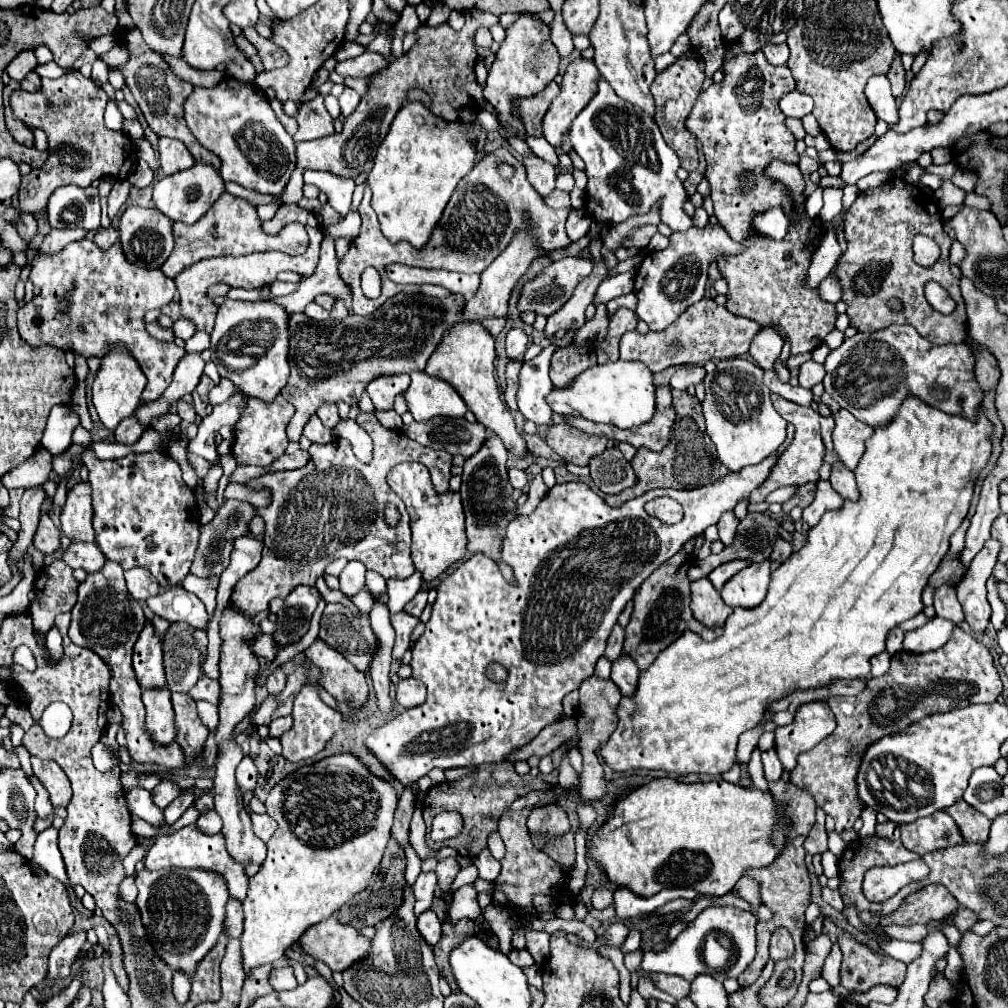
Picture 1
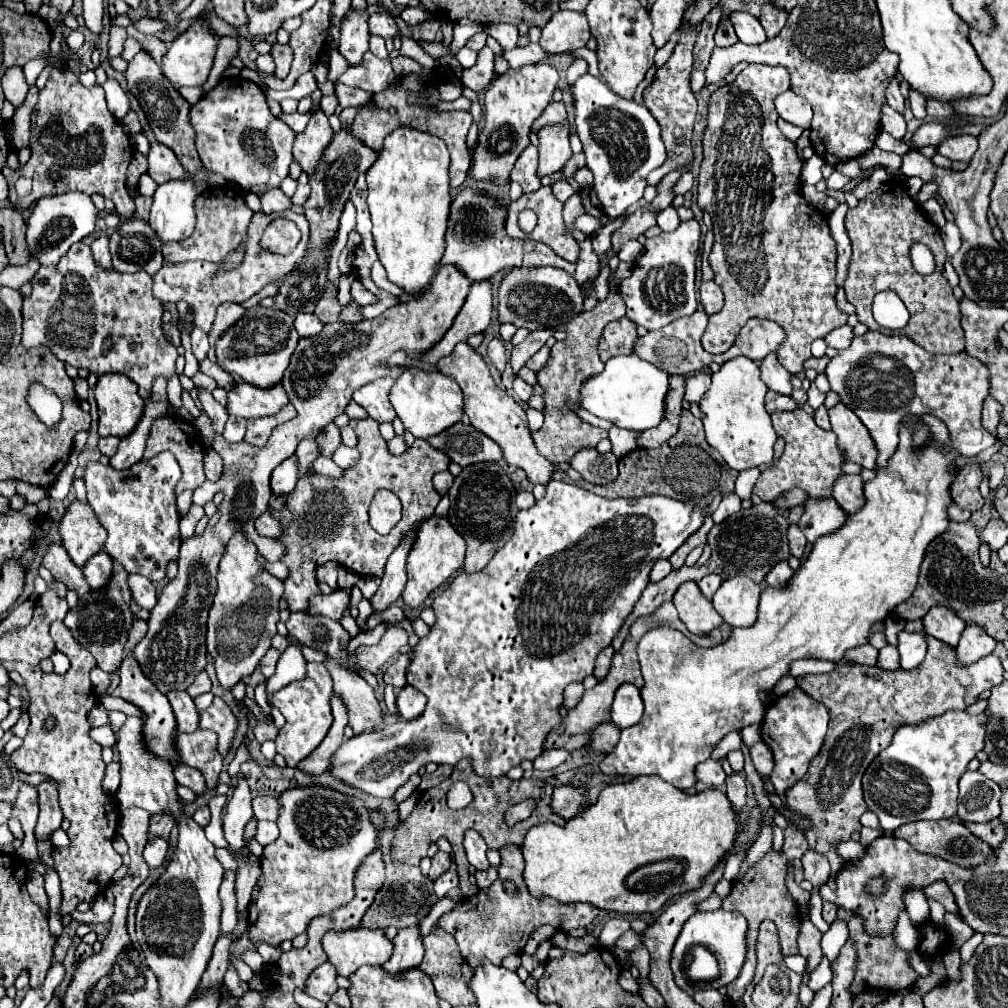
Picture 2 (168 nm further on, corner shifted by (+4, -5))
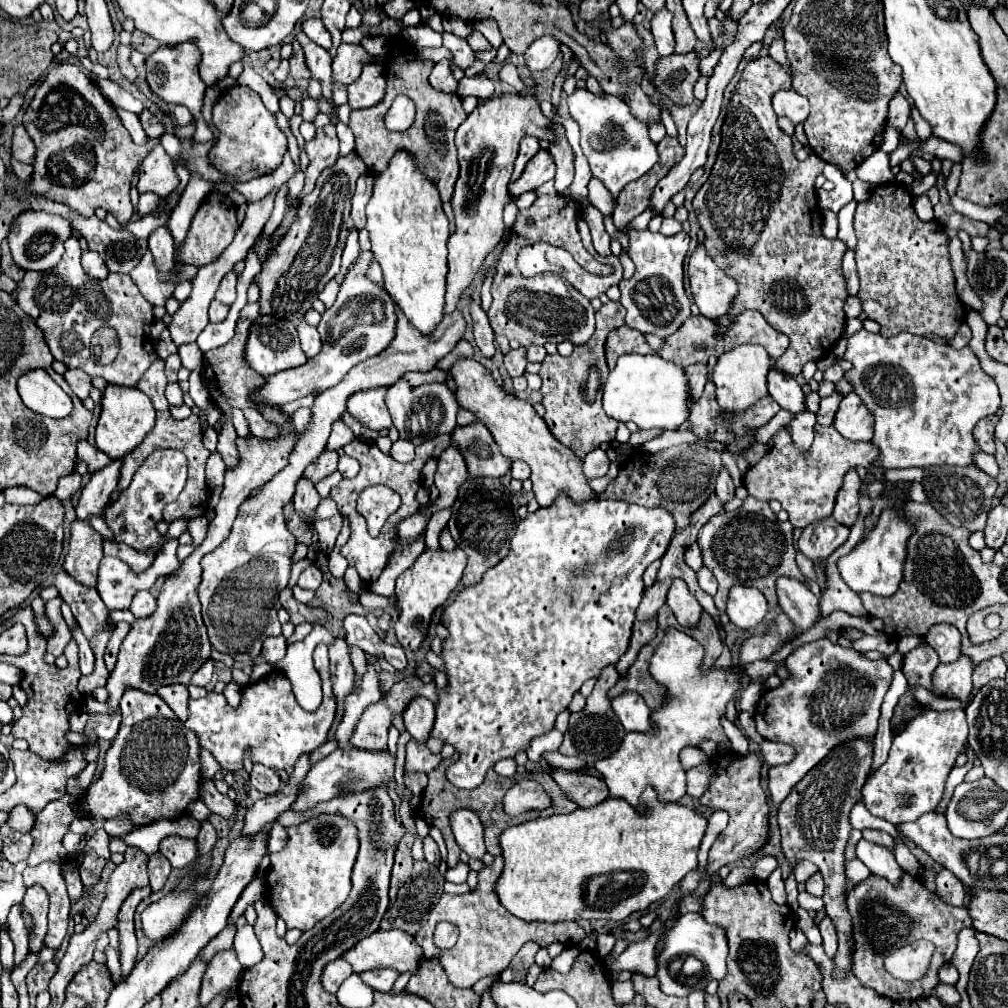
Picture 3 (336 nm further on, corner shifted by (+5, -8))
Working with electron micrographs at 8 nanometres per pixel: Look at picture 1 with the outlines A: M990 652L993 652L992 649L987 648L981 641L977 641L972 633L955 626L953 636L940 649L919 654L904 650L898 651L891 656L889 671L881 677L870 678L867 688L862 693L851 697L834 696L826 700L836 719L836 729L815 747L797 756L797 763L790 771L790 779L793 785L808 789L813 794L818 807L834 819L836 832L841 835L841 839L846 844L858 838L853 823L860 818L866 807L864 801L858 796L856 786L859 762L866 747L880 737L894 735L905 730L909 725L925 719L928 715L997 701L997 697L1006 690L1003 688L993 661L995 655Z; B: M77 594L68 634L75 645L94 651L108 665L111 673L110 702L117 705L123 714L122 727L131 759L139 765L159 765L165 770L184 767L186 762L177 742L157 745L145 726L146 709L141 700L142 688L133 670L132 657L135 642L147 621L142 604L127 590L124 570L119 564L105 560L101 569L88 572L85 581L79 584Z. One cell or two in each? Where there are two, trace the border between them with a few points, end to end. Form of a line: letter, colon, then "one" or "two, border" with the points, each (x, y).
A: one
B: one

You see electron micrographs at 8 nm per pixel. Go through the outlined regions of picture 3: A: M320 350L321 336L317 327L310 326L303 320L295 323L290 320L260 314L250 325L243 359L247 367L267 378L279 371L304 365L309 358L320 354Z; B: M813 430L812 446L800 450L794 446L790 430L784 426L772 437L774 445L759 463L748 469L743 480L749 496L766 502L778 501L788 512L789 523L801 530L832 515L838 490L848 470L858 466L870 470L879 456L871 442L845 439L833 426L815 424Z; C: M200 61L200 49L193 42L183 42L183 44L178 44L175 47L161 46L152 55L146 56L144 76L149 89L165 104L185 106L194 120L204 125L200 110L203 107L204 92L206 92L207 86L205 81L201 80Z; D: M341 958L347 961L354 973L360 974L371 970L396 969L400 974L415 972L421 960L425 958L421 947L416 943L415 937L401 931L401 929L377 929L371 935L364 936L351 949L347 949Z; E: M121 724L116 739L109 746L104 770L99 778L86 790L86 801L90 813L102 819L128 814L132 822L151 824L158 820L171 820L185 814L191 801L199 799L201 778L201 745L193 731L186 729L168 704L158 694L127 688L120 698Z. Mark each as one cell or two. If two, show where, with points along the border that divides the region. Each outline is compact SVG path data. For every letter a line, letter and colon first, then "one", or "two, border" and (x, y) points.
A: two, border (296, 323), (295, 328), (300, 348), (308, 358)
B: one
C: one
D: one
E: one

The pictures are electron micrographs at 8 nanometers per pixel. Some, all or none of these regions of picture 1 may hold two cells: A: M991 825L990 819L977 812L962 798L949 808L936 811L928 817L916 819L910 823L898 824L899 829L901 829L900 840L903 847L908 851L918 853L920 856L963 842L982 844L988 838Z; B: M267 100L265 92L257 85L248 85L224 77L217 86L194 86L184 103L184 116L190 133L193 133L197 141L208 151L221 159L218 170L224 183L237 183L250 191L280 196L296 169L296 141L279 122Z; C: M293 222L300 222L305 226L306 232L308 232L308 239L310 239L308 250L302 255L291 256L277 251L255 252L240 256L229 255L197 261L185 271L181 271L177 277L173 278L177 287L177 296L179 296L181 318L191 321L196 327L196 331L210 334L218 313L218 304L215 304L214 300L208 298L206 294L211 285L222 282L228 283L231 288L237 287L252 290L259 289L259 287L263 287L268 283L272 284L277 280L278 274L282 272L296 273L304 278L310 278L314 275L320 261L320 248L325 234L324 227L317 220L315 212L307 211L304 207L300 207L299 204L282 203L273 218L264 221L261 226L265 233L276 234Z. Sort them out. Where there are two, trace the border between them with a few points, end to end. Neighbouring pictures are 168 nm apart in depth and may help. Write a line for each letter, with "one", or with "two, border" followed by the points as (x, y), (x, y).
A: two, border (943, 811), (954, 821), (964, 841)
B: one
C: one

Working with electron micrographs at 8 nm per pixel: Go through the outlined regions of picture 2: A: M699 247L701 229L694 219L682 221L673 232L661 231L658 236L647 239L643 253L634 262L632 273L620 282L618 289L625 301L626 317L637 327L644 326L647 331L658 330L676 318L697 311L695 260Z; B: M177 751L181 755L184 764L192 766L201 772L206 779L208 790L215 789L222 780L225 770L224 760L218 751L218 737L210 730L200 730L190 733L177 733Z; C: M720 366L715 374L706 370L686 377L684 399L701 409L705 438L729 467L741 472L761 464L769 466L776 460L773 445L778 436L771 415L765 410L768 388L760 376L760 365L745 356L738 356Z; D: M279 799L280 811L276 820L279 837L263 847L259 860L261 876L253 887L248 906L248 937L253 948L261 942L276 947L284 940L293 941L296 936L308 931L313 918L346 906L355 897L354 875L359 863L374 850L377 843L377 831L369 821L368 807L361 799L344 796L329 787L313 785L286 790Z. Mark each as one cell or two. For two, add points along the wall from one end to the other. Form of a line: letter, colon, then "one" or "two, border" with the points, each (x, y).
A: one
B: one
C: two, border (711, 374), (709, 387), (698, 404)
D: one

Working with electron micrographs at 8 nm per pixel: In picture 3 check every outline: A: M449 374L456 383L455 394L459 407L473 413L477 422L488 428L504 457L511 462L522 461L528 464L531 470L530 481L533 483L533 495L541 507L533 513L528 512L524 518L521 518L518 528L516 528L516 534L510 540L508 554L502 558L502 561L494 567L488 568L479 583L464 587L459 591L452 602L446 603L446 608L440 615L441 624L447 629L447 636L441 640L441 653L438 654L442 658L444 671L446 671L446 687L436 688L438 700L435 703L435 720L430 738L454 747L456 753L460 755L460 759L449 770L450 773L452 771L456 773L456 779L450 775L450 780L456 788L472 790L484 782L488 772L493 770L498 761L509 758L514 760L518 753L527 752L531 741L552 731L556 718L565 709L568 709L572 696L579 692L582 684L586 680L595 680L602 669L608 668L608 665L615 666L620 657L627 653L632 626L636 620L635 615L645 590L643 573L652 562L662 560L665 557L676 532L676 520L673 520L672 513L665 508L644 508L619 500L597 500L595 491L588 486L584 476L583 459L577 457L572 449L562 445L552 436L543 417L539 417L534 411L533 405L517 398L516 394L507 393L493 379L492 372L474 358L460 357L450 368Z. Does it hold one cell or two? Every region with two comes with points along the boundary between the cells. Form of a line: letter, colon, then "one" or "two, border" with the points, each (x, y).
A: two, border (595, 499), (577, 501), (564, 491), (561, 491), (550, 504), (541, 508)

